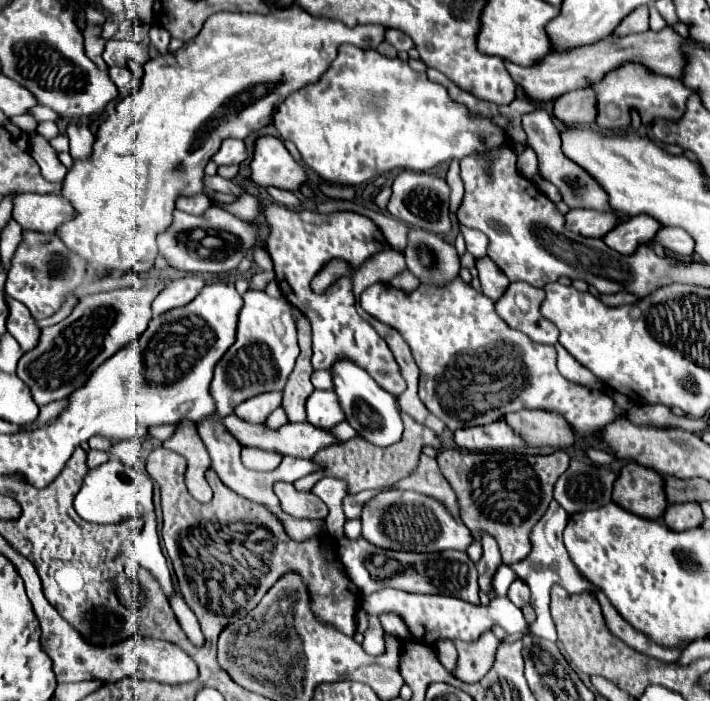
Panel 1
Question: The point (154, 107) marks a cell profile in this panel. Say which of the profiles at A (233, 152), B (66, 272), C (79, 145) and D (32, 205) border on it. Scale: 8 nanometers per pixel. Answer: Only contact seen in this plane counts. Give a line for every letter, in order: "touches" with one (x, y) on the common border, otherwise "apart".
A: touches (223, 141)
B: touches (73, 252)
C: touches (91, 151)
D: touches (71, 206)

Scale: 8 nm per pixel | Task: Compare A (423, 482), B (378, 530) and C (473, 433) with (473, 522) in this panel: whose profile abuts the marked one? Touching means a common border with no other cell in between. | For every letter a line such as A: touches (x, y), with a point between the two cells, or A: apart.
A: touches (450, 485)
B: touches (467, 527)
C: touches (465, 450)

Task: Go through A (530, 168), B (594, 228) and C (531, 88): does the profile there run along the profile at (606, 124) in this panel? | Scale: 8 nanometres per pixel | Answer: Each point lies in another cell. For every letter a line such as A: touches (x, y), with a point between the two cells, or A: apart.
A: apart
B: apart
C: touches (636, 63)

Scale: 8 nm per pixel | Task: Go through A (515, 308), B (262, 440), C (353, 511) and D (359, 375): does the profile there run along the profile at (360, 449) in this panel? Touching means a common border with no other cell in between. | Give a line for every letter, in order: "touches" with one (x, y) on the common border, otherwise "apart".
A: apart
B: touches (323, 448)
C: touches (363, 491)
D: touches (390, 444)

